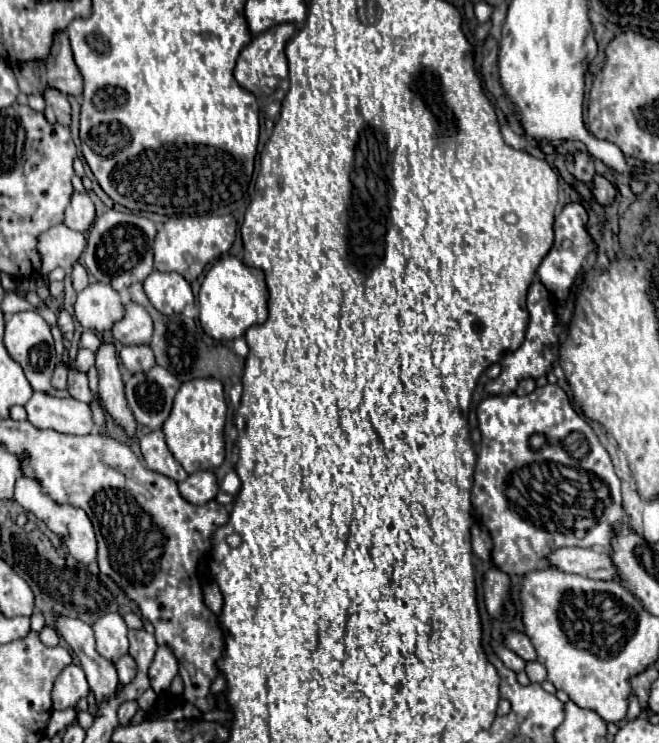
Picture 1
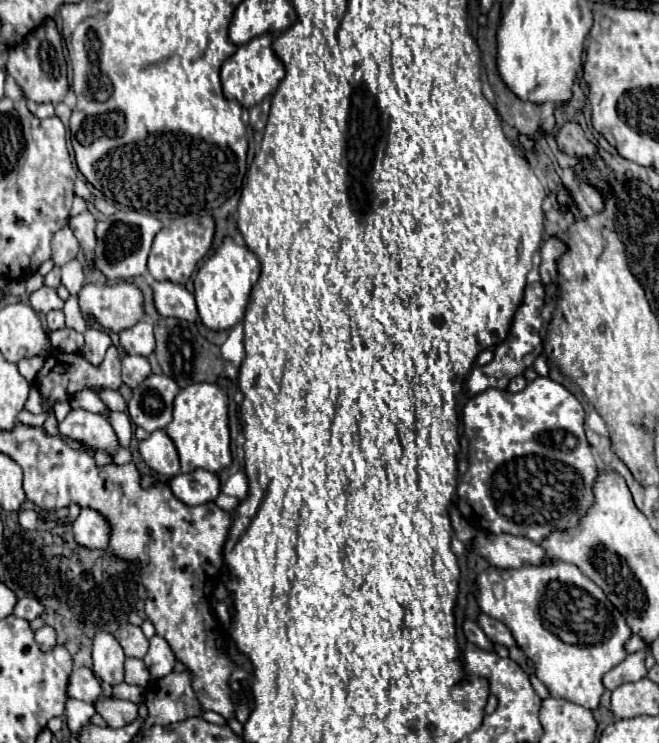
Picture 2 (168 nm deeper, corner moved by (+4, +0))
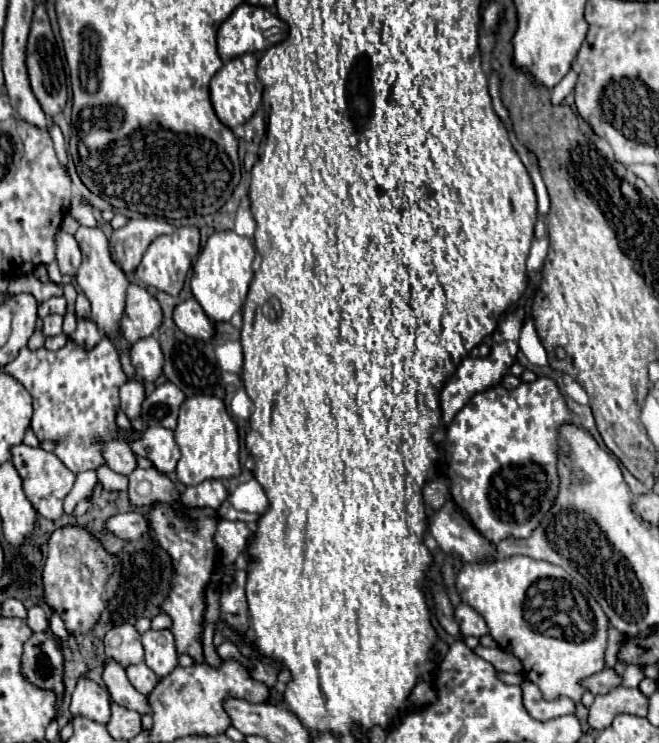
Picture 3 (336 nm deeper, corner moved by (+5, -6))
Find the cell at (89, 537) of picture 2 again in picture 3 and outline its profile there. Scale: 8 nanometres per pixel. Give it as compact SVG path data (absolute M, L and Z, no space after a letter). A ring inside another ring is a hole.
M126 512L126 514L116 514L108 520L106 528L120 536L122 540L138 540L142 536L148 534L150 526L148 526L148 520L138 514L138 512Z

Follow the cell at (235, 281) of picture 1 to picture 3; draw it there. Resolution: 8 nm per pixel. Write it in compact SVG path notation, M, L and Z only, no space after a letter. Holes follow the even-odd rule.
M232 230L214 232L206 246L202 248L198 260L192 265L192 286L193 297L200 302L206 316L214 322L228 322L236 312L242 310L250 280L252 280L252 262L254 262L256 250L250 238L238 236Z

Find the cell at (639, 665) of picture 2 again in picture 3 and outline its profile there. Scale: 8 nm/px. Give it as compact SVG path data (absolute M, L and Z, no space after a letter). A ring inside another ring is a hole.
M610 668L610 670L602 670L602 672L594 674L594 676L588 676L588 678L582 680L580 684L582 684L582 688L590 690L592 694L606 694L606 692L610 692L614 686L622 684L622 678L618 678L616 672Z

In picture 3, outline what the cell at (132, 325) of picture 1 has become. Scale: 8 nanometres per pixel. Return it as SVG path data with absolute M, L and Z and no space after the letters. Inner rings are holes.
M154 336L142 338L136 344L132 344L130 358L132 358L132 366L136 370L136 376L142 382L156 382L158 376L162 374L164 354L162 354L160 344Z

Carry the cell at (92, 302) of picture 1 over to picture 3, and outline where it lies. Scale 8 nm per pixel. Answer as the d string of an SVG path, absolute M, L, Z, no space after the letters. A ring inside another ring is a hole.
M130 284L126 294L126 310L120 320L122 336L128 344L134 344L140 338L152 336L162 324L162 308L154 296L140 284Z

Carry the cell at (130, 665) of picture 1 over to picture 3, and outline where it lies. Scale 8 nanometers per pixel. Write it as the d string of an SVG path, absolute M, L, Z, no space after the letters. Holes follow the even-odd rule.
M144 662L134 664L134 666L128 666L128 668L126 668L126 674L128 674L130 684L132 684L138 692L142 692L144 696L148 696L148 694L154 690L154 686L158 684L156 674L154 674Z

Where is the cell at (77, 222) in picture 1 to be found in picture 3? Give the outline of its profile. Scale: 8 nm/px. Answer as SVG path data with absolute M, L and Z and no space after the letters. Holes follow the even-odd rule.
M80 226L74 236L76 236L76 242L80 244L80 250L82 250L82 266L76 274L78 286L82 288L86 298L90 300L92 320L98 326L98 330L108 338L116 338L120 334L120 318L124 314L124 298L126 298L128 278L114 264L110 250L108 250L108 240L100 228Z

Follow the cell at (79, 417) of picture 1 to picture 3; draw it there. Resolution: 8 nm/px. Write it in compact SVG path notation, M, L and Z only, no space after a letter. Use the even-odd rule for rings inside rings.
M122 438L118 440L110 440L108 444L102 444L102 452L104 452L104 458L106 458L106 464L118 472L118 474L124 474L124 476L130 476L130 472L138 466L136 464L136 456L130 448L130 444Z

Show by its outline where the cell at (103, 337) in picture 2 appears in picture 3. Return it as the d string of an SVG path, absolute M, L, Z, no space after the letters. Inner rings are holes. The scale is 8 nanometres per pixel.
M78 316L76 332L74 332L70 338L72 338L78 346L82 346L82 348L94 348L94 346L100 342L102 334L100 334L100 330L96 328L96 324L94 324L90 318L80 318L80 316Z

